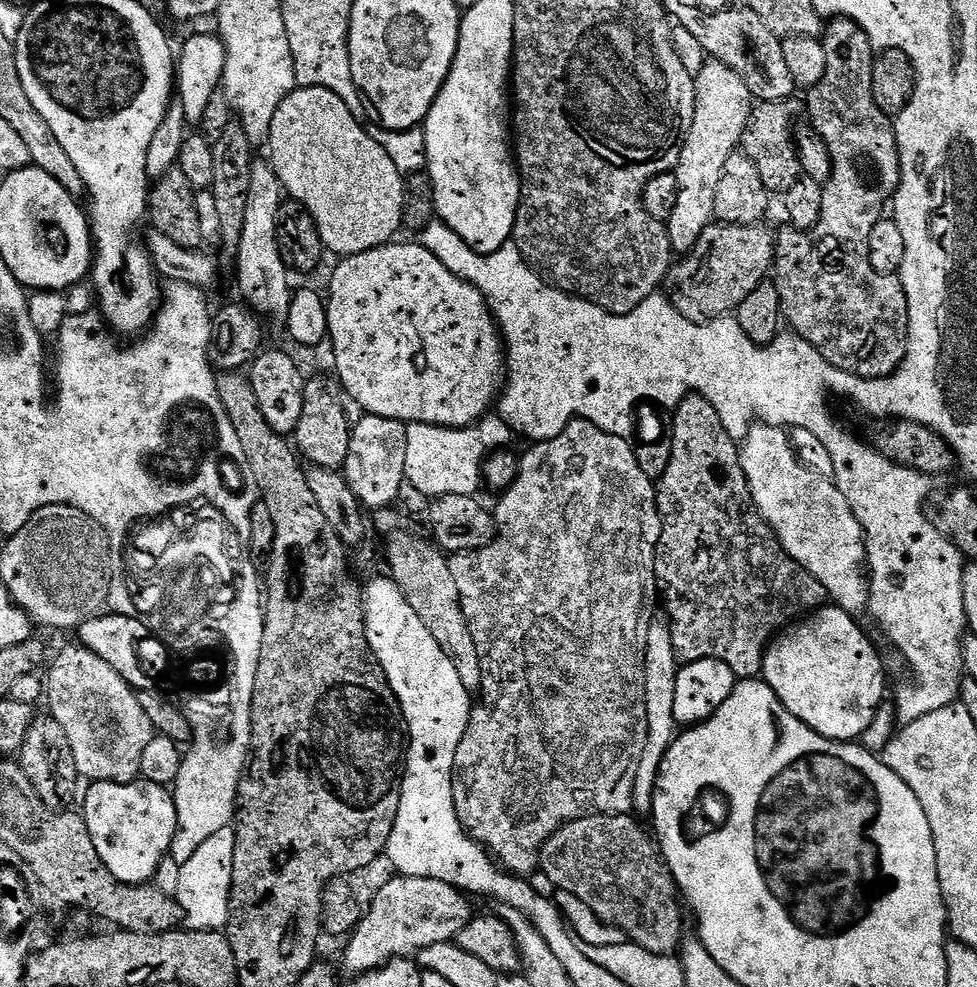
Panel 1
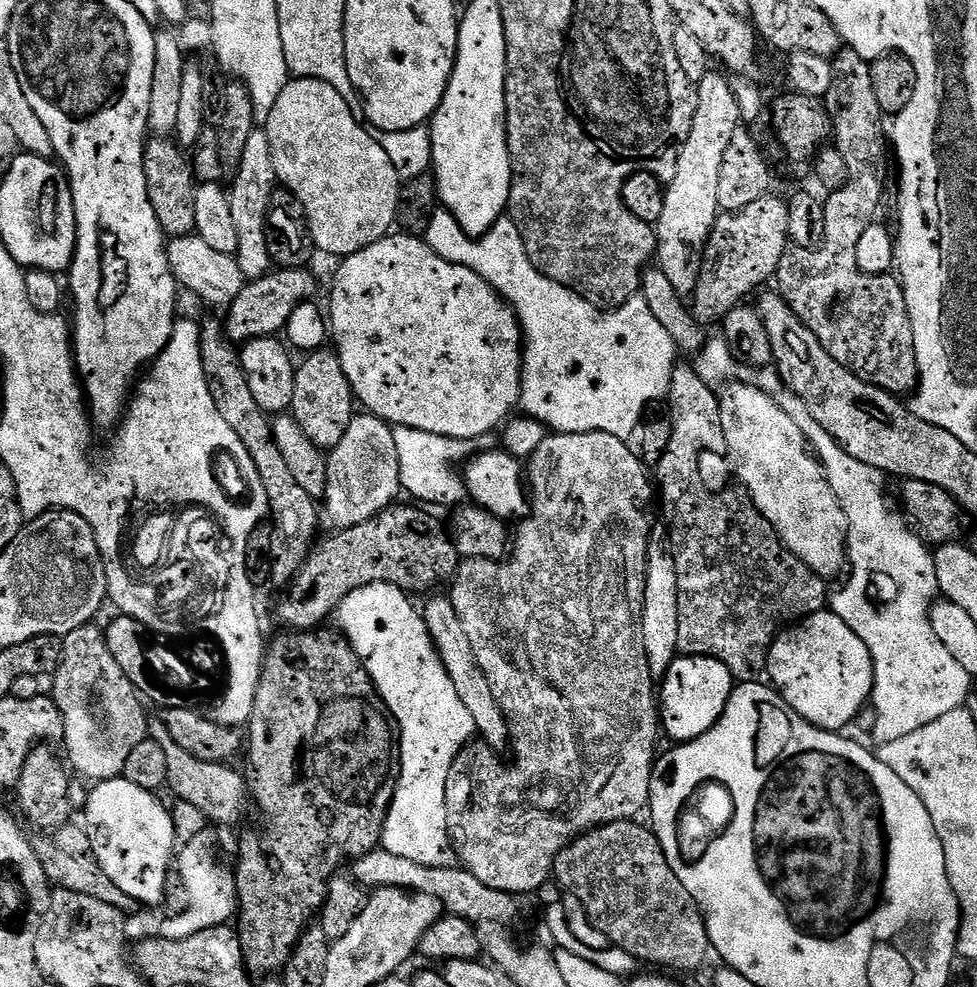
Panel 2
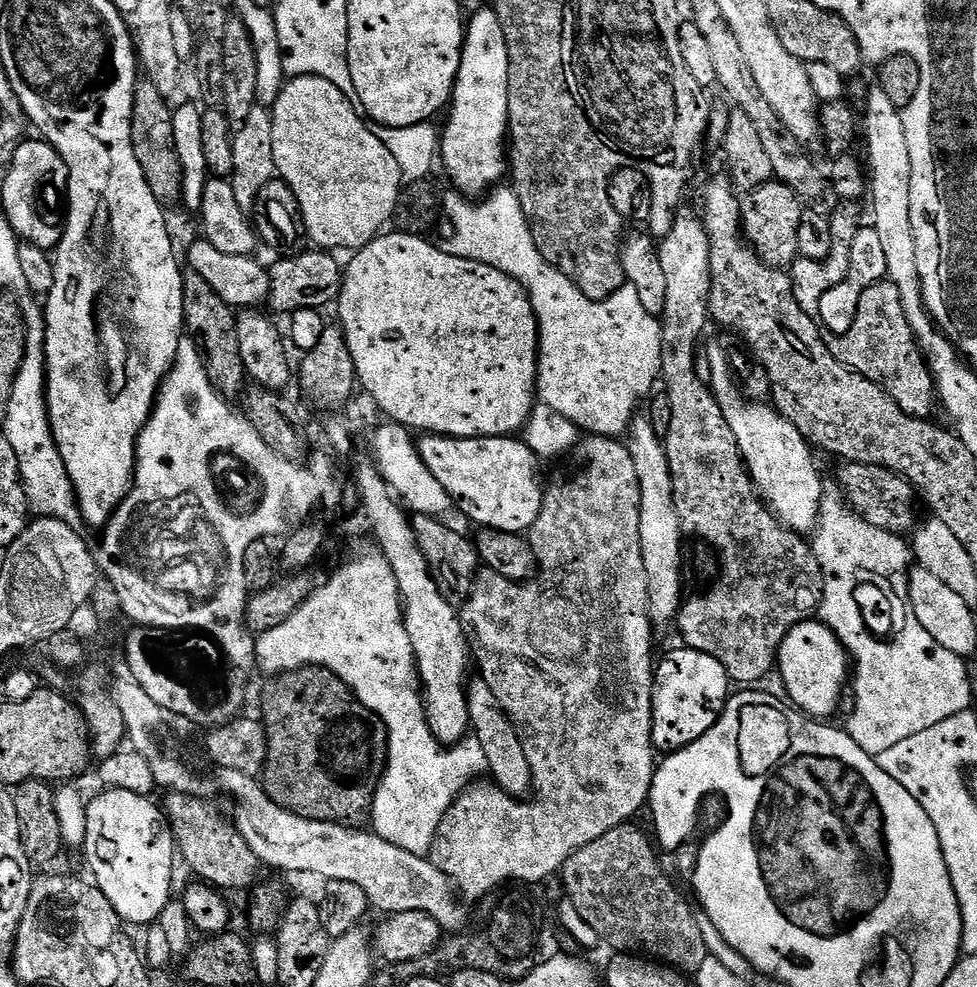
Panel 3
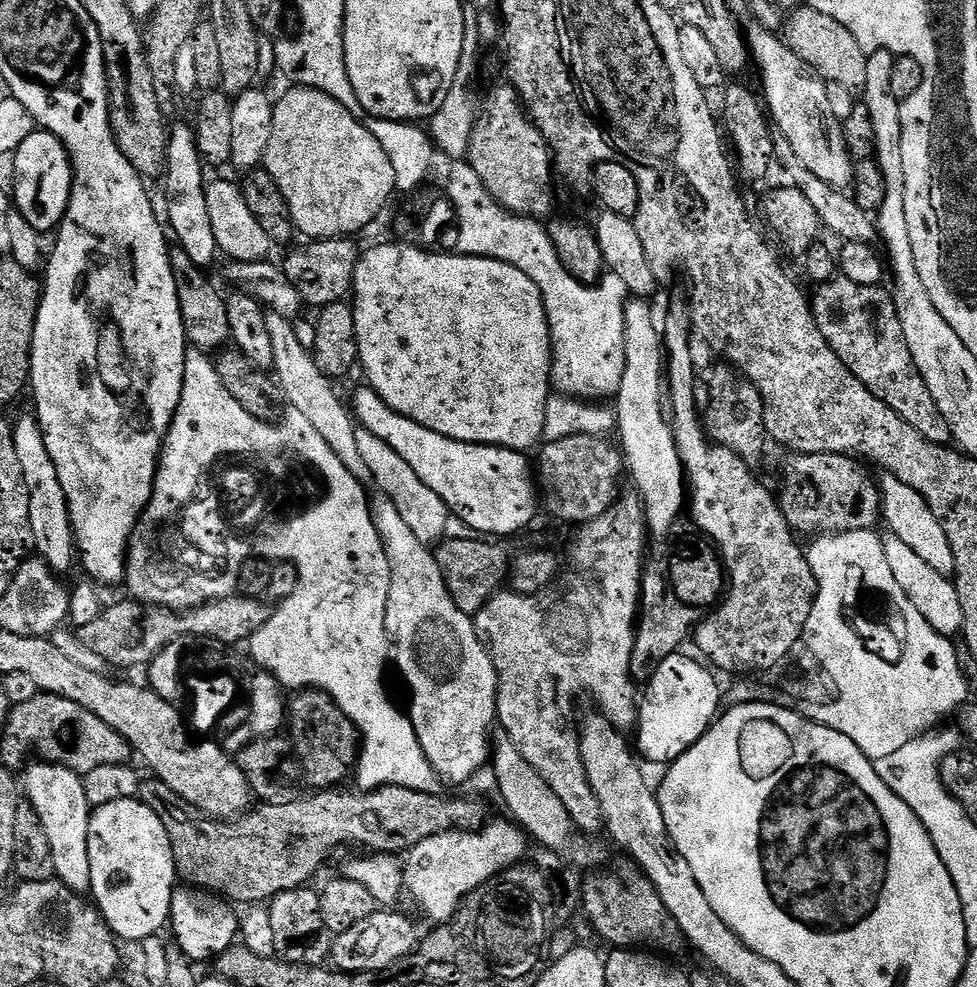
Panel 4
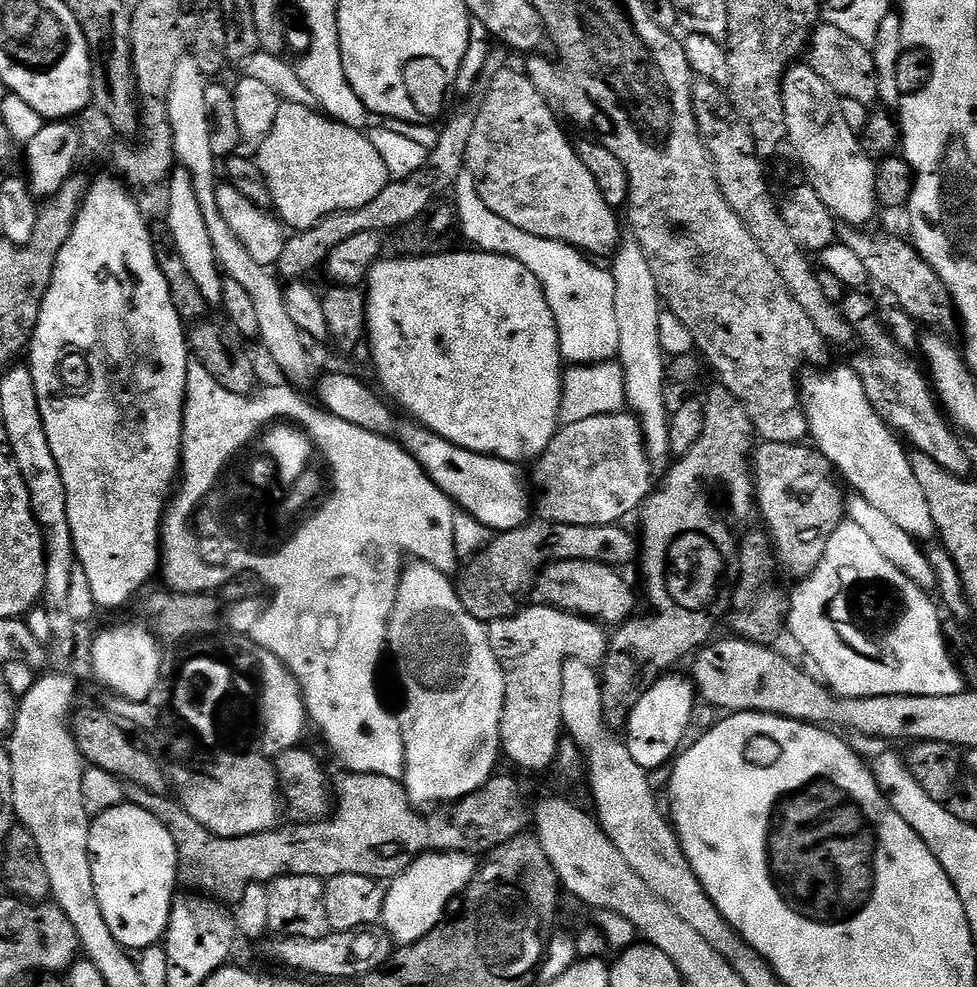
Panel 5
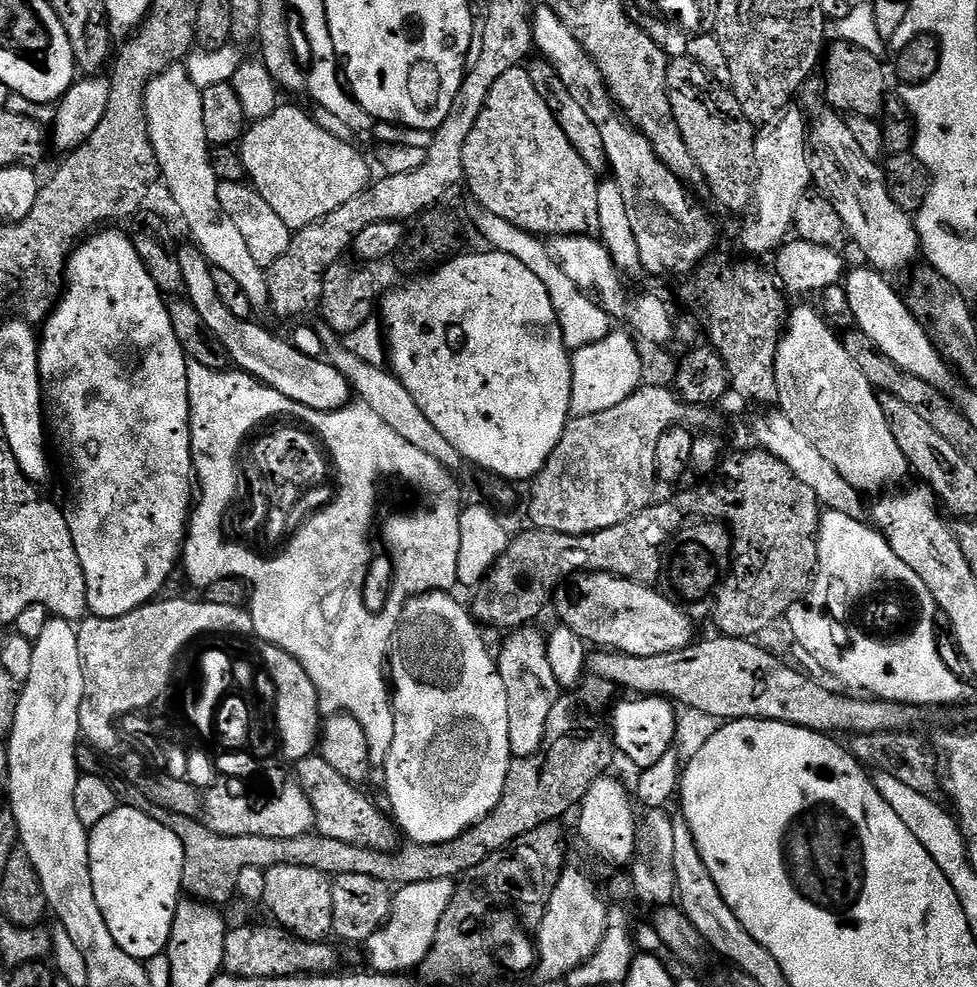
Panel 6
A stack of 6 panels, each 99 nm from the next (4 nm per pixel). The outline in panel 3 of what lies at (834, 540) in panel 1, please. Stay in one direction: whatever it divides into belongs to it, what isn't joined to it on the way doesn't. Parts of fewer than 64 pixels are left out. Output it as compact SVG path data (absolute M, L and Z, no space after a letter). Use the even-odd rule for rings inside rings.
M716 340L704 346L710 361L709 388L722 410L726 424L738 442L749 476L761 499L775 513L785 527L801 534L811 533L820 517L820 502L824 496L824 480L812 460L811 445L804 435L775 407L764 402L751 401L743 395L731 371L731 359Z

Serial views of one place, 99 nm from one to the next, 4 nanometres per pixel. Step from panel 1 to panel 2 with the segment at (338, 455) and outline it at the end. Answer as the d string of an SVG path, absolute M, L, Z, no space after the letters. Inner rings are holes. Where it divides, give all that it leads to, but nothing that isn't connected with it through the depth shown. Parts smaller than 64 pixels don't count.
M335 351L309 352L301 360L304 361L299 361L294 378L294 402L290 414L298 422L298 426L302 426L302 434L306 434L310 442L314 442L319 448L331 450L338 446L338 442L342 442L342 434L346 434L346 426L350 426L352 421L352 387Z

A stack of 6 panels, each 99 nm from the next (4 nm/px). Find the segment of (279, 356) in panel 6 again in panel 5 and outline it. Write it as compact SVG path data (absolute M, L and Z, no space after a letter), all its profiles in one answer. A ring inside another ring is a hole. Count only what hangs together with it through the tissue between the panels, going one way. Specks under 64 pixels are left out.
M173 168L172 175L166 181L168 188L168 217L166 223L174 242L178 246L178 254L182 254L182 262L186 262L186 270L194 277L198 290L206 298L209 306L222 305L224 280L214 254L214 242L210 242L210 230L206 230L206 218L202 218L202 206L198 206L198 194L194 190L192 176L185 168ZM344 372L322 376L319 377L319 380L321 379L319 403L324 411L336 419L350 422L352 426L360 426L374 434L393 437L417 460L418 466L422 466L422 470L430 477L434 486L444 491L459 511L468 512L482 526L496 534L509 532L528 523L530 484L521 465L471 452L462 446L454 446L446 442L446 438L434 434L430 429L423 428L421 424L411 419L396 420L395 414L356 376L347 376Z

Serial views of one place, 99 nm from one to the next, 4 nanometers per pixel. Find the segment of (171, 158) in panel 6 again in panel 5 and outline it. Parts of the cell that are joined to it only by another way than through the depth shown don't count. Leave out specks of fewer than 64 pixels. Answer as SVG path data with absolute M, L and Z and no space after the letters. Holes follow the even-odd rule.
M189 54L180 59L178 70L174 70L174 82L170 84L168 95L168 117L174 134L176 159L179 167L185 168L192 176L194 190L198 194L198 206L202 206L202 218L206 218L206 230L210 230L210 242L214 242L214 254L221 273L227 279L240 283L246 289L246 294L250 294L258 317L259 343L264 343L269 358L290 379L300 380L303 376L312 375L315 377L317 357L310 350L306 350L302 342L304 333L298 330L298 326L294 326L294 318L286 310L285 285L281 283L272 268L258 266L258 262L250 258L246 246L238 242L238 234L230 230L226 218L222 218L222 210L218 210L218 198L216 197L218 158L210 150L210 122L206 114L206 86L208 83L209 81L198 68L198 62L193 56Z

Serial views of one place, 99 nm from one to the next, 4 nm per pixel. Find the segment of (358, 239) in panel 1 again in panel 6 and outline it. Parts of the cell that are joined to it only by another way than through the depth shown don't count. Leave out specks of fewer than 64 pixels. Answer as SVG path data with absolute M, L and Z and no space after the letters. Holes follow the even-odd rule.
M277 106L274 114L255 121L238 144L247 179L290 229L305 228L330 210L368 191L368 164L356 144L347 145L315 124L300 108Z

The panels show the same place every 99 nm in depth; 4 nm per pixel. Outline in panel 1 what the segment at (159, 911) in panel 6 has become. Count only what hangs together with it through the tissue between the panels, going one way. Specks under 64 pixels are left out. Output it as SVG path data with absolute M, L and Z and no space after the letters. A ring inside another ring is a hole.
M98 781L87 785L82 815L90 830L98 858L118 878L127 884L146 884L153 879L159 863L169 855L178 826L173 793L163 784L135 782L115 784Z

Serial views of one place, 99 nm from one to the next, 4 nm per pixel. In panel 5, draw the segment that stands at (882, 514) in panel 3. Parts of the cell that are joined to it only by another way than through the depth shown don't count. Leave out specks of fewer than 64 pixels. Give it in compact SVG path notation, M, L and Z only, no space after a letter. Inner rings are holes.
M764 442L750 457L754 504L760 507L763 531L770 541L775 563L795 578L807 577L819 566L834 530L842 527L846 516L846 500L843 495L840 497L832 481L832 465L815 447L804 446L800 442Z

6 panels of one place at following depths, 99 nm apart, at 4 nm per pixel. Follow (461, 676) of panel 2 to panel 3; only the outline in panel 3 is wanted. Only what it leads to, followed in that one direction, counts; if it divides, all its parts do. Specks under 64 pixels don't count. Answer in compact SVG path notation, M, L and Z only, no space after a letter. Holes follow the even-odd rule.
M479 678L469 679L468 689L468 723L471 735L482 746L482 754L486 754L486 768L497 788L506 794L524 798L533 791L530 762L526 762L526 750L522 750L520 733L512 719L500 709L498 698L494 698L494 690L486 686Z

